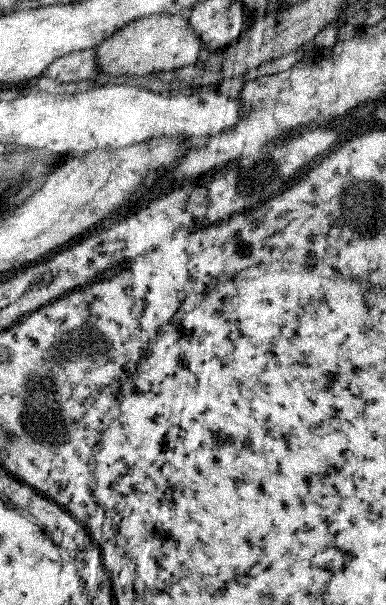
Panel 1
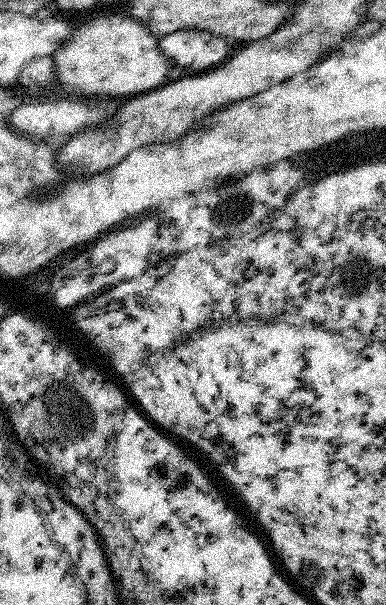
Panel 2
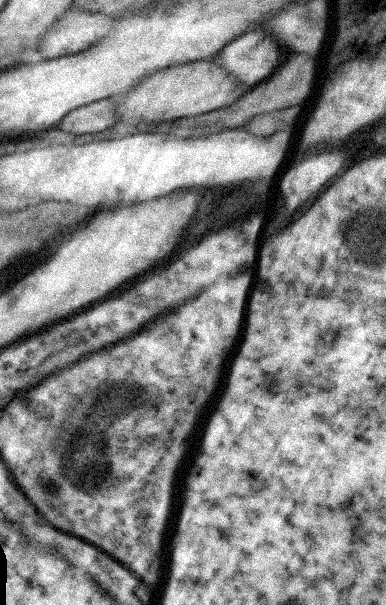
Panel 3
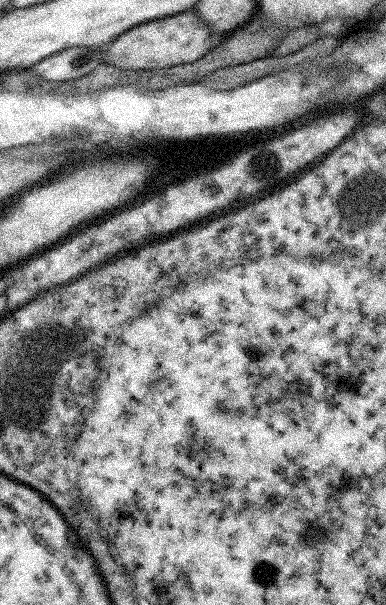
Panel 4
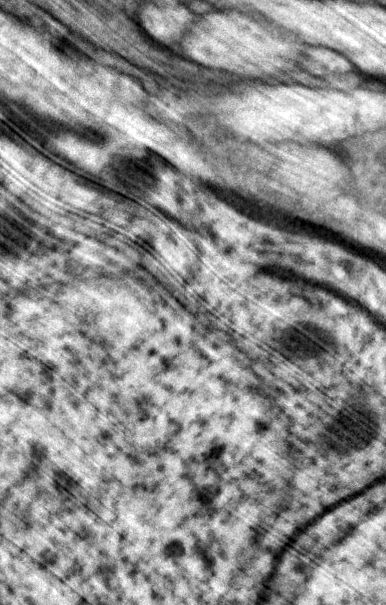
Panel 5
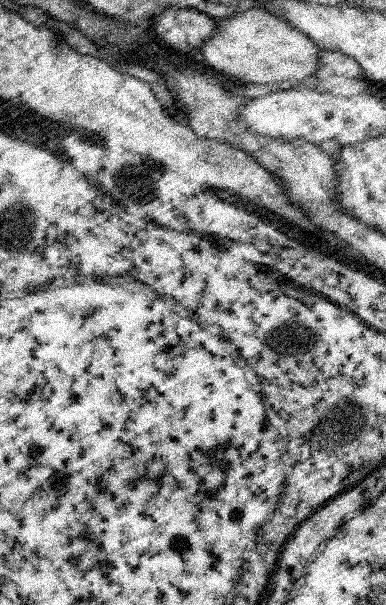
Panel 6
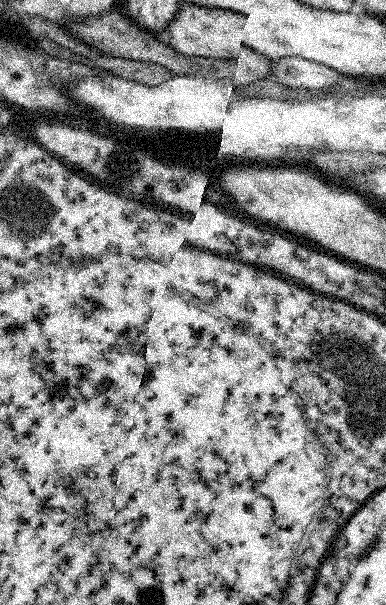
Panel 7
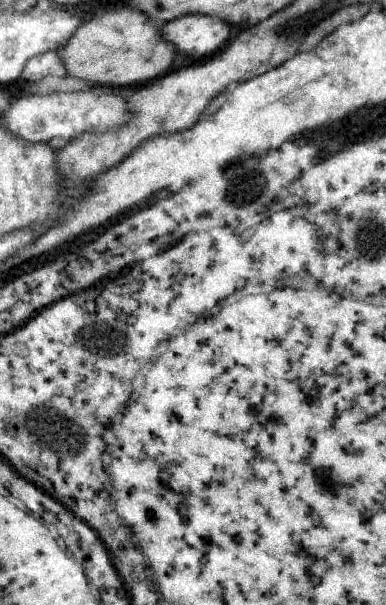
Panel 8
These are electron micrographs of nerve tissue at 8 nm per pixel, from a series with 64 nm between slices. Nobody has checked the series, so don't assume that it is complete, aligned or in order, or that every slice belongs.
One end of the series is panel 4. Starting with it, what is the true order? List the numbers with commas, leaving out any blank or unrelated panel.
4, 7, 3, 1, 5, 6, 8, 2

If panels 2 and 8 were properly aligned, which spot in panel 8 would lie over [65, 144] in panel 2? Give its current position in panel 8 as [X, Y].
[72, 136]

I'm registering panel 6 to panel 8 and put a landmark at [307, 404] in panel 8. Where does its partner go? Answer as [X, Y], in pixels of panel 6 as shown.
[78, 404]

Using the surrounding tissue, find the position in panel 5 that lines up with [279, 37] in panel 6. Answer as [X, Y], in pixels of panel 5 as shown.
[267, 33]

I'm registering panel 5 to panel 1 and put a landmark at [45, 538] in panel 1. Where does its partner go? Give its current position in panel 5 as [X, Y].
[352, 535]

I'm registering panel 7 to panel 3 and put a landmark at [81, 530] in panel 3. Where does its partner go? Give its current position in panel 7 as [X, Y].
[382, 478]

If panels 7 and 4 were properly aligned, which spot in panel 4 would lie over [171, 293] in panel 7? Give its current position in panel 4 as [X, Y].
[218, 271]

